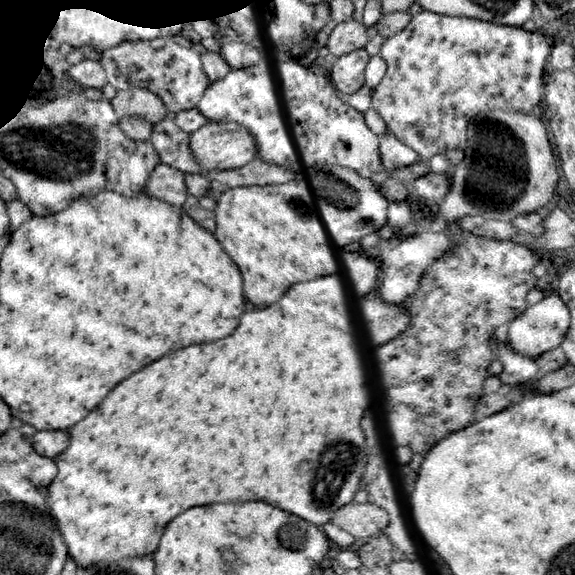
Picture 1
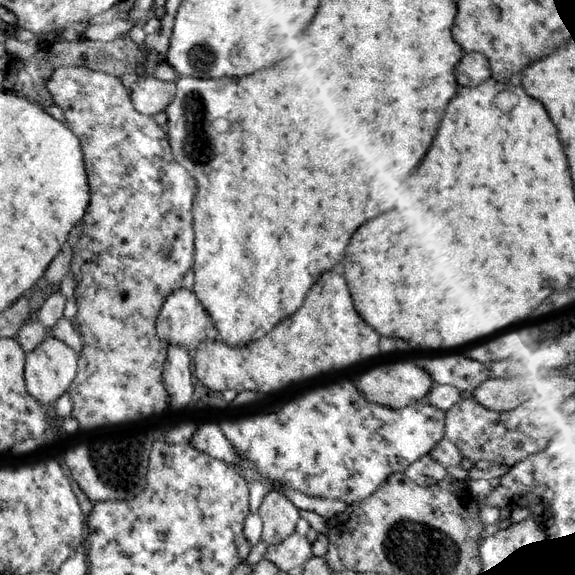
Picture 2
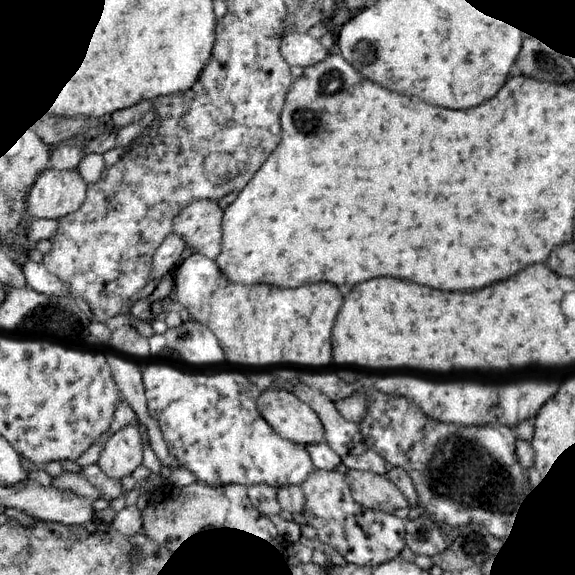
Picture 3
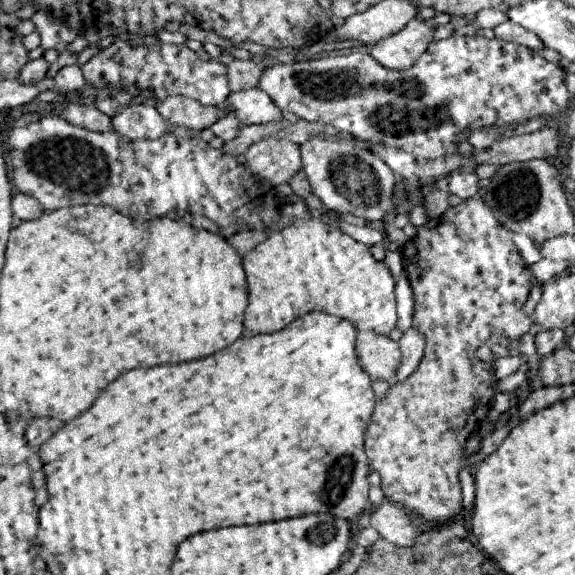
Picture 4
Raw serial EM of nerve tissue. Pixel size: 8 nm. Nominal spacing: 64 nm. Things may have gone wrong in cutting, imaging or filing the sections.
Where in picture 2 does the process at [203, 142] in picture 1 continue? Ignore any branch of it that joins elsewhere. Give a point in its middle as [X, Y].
[390, 384]

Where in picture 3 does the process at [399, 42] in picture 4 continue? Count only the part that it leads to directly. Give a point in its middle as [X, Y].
[123, 453]

